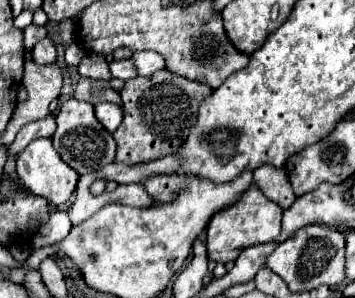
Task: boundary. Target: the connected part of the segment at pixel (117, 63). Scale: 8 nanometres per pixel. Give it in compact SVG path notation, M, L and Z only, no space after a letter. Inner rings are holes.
M112 60L110 72L114 78L120 78L120 80L132 80L138 76L138 70L132 64L132 60Z

